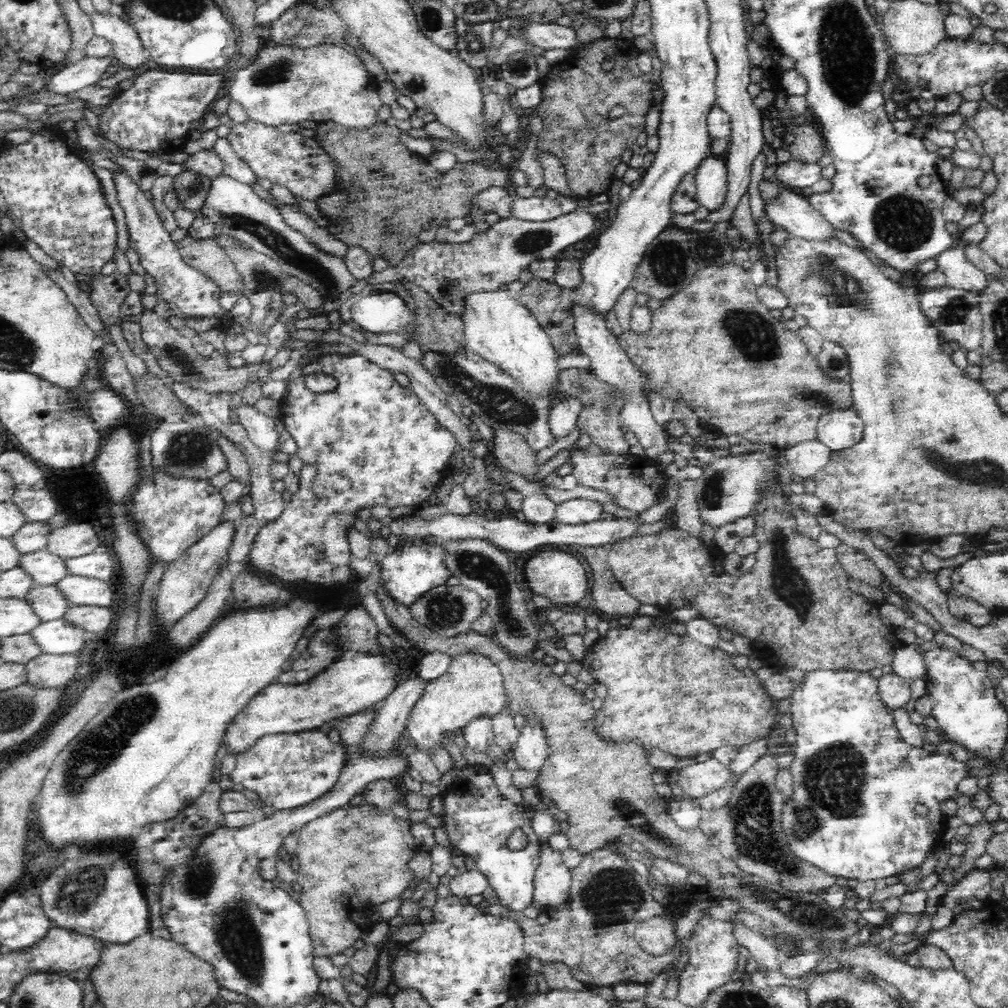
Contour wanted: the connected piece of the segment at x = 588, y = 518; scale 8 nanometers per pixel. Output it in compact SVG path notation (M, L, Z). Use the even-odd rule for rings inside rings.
M576 498L555 506L555 518L562 524L586 524L602 519L602 504L584 498Z

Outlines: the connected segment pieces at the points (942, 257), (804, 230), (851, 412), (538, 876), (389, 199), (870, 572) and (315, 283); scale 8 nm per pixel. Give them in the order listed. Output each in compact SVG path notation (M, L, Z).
M956 244L950 250L938 254L935 260L945 274L946 286L979 295L988 288L988 277L966 258L962 244Z
M782 185L780 192L772 200L766 200L763 209L771 224L784 229L788 235L806 239L834 237L834 228L809 204L809 198L788 190L787 186Z
M853 407L830 410L818 418L817 439L833 452L857 444L863 432L864 424Z
M542 841L540 860L534 878L534 903L541 908L560 906L568 900L571 870L564 864L562 852Z
M326 121L318 123L315 131L316 140L336 159L336 173L342 177L342 186L334 194L316 201L328 220L326 229L347 245L366 247L374 258L385 256L388 266L400 262L427 222L464 218L470 212L472 198L481 190L509 186L508 169L490 168L475 161L457 162L450 171L438 172L401 143L402 131L396 125L382 121L364 130L348 130Z
M841 543L835 551L840 565L852 578L858 578L860 582L874 586L874 588L880 588L884 584L884 576L878 567L866 556L860 555L855 548Z
M222 172L220 178L212 180L210 190L207 204L200 211L200 215L213 222L217 230L234 235L252 249L278 261L284 272L312 286L321 292L323 297L333 296L340 300L344 292L356 286L359 280L348 270L344 257L318 247L318 243L314 243L308 235L284 221L284 215L279 208L256 195L250 186L236 179L232 180Z

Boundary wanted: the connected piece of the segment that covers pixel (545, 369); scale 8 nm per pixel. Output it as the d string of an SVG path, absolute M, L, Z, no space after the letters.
M505 289L468 291L463 296L464 306L461 312L461 321L464 325L464 336L467 347L481 356L485 361L500 367L508 375L518 377L520 383L524 383L535 398L544 394L555 394L557 374L561 371L558 368L556 358L557 352L553 349L550 335L540 326L538 319L532 311L524 306L519 300L512 300Z

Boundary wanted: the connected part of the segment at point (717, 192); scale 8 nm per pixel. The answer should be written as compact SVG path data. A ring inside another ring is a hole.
M708 156L696 170L697 200L709 212L718 212L727 204L728 177L723 156Z

